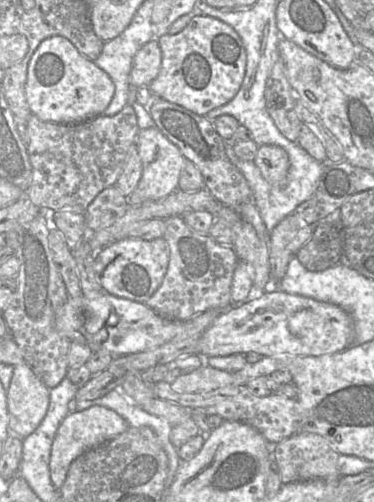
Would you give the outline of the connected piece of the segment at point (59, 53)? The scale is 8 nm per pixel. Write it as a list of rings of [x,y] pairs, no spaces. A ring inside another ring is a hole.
[[[65,37],[43,40],[29,61],[26,100],[32,114],[44,122],[77,124],[103,115],[114,92],[115,85],[110,76],[94,61],[84,57]]]

